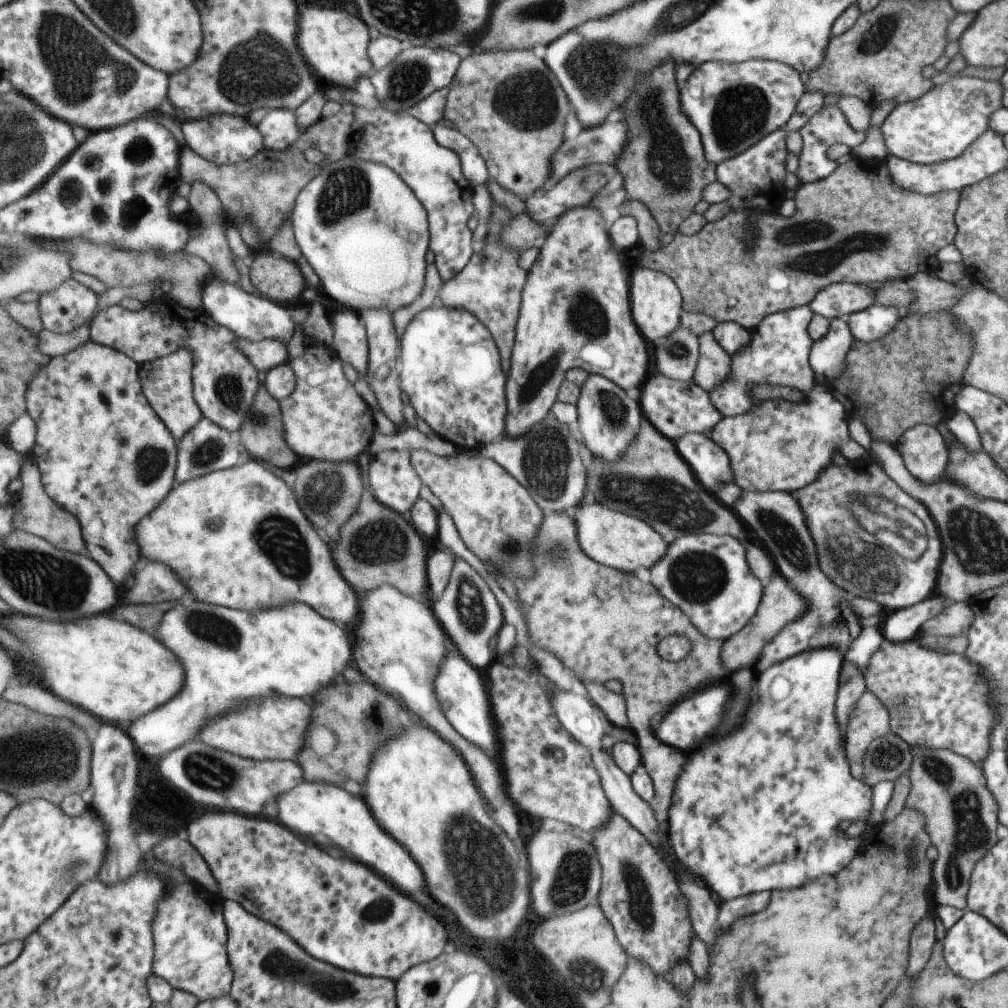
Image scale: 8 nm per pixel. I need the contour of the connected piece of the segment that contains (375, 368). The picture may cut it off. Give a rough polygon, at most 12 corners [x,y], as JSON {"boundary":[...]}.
{"boundary":[[363,309],[367,386],[397,428],[401,423],[399,344],[391,316]]}

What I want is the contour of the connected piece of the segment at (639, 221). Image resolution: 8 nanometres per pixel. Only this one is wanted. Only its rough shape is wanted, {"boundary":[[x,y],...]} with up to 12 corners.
{"boundary":[[622,201],[621,216],[633,217],[638,245],[661,248],[656,219],[642,202]]}

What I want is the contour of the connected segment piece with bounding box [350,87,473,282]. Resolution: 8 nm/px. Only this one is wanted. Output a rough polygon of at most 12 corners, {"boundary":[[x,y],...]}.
{"boundary":[[448,87],[407,113],[353,108],[353,158],[417,190],[444,280],[471,254],[471,184],[431,126]]}

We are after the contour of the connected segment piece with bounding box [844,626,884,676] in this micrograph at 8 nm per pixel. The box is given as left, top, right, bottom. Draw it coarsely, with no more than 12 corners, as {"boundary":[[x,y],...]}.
{"boundary":[[879,626],[862,629],[845,658],[867,673],[884,640]]}

